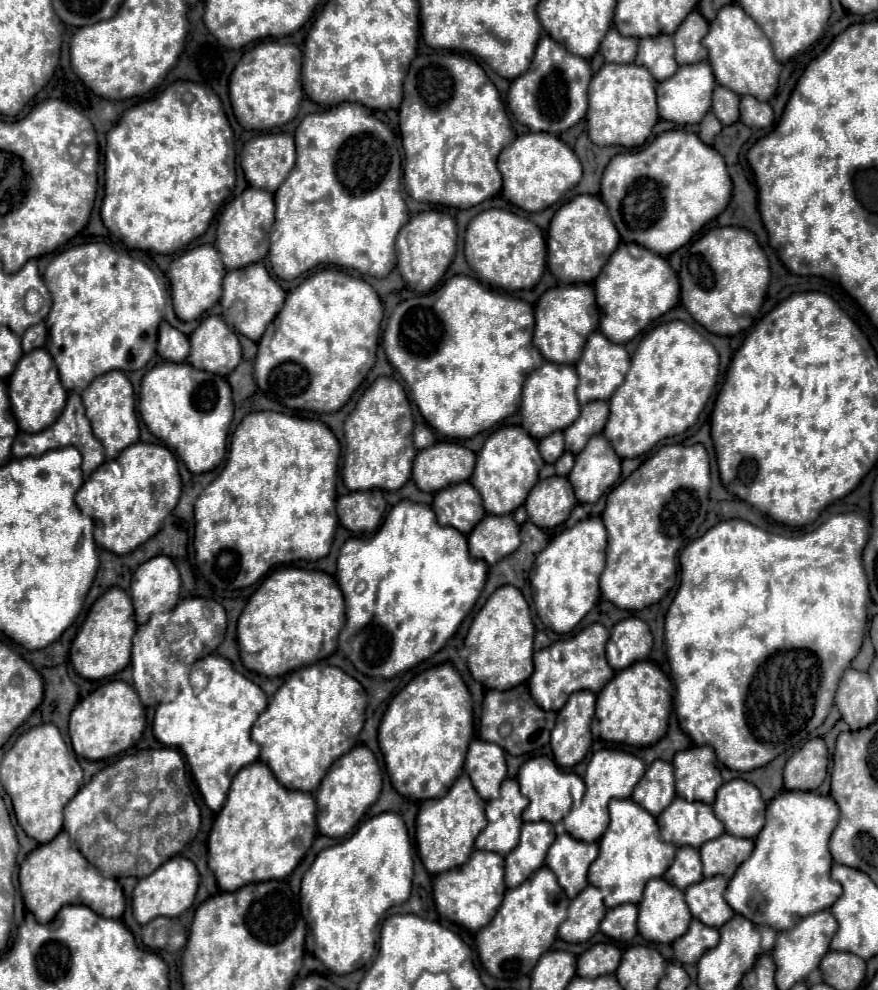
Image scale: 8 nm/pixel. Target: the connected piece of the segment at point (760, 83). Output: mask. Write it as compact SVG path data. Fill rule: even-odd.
M729 3L719 9L717 17L709 23L709 33L705 35L703 45L709 51L709 63L719 85L737 95L753 95L759 101L769 101L775 95L781 63L775 59L763 29L741 9L741 5Z

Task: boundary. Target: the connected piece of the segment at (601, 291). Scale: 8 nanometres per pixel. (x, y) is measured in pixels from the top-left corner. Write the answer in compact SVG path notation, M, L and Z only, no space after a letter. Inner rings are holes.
M621 243L593 285L597 305L601 309L599 329L613 343L627 343L653 319L661 317L679 303L677 273L671 269L665 257L649 253L649 249L637 243Z

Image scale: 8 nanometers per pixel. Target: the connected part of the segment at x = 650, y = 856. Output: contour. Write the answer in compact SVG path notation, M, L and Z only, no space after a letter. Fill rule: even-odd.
M611 799L609 815L611 823L599 841L599 857L589 867L587 879L591 885L601 889L607 907L637 903L641 901L641 889L645 887L645 881L663 877L665 869L673 863L677 847L661 841L655 817L641 809L641 805L637 805L633 799Z

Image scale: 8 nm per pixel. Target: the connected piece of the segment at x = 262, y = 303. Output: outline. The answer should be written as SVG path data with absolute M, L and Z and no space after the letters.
M253 263L243 269L227 271L227 275L225 275L223 297L221 297L225 323L233 331L249 337L251 341L261 339L261 333L265 331L269 321L273 321L273 317L279 313L283 301L285 301L285 291L271 279L271 275L263 263Z

